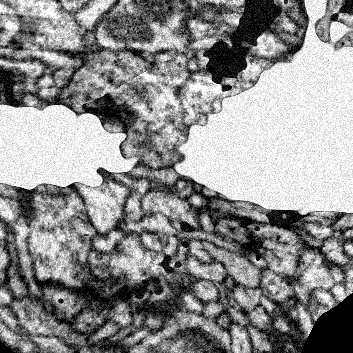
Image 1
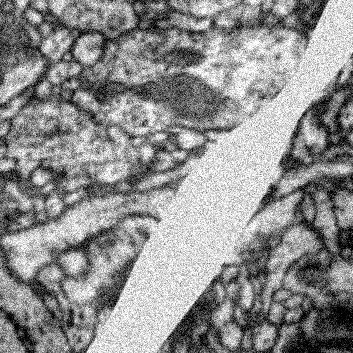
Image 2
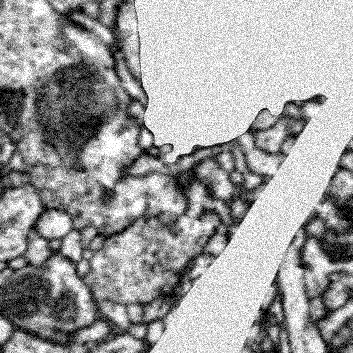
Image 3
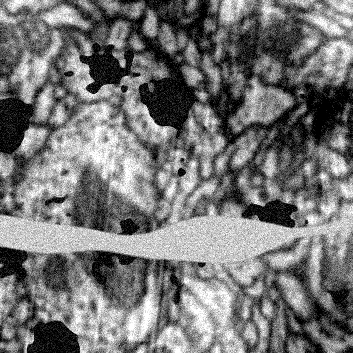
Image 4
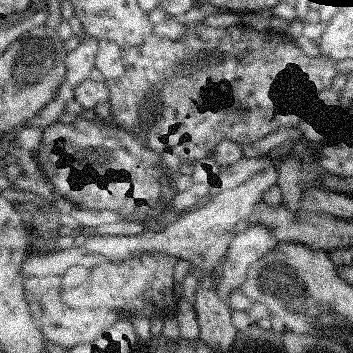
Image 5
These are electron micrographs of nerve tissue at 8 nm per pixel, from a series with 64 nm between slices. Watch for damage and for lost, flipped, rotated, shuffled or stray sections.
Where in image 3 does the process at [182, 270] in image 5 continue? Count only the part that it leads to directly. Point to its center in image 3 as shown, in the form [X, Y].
[227, 159]

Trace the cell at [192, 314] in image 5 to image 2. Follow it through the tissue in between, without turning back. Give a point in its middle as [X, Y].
[230, 335]

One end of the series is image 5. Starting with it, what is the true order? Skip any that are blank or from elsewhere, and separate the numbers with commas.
5, 2, 3, 4, 1

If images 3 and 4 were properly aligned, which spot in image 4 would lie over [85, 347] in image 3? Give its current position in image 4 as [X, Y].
[78, 5]

